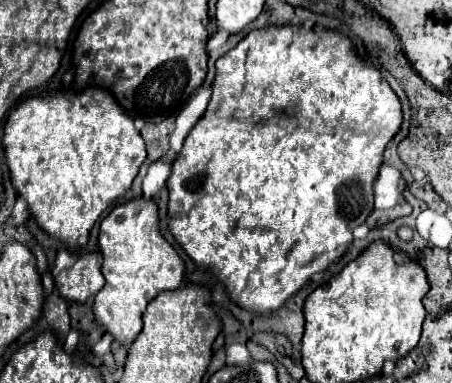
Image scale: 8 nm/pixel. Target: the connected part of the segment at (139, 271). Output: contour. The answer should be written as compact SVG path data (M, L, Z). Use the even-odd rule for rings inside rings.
M134 198L124 204L118 204L100 224L100 252L104 256L102 260L102 274L106 278L104 288L96 294L94 298L94 314L96 320L102 324L106 332L114 336L114 340L132 344L132 340L140 334L142 330L142 314L152 298L156 298L158 292L162 290L176 290L182 284L184 278L184 260L176 254L176 250L162 238L160 234L160 216L158 216L158 206L154 200L146 198Z

